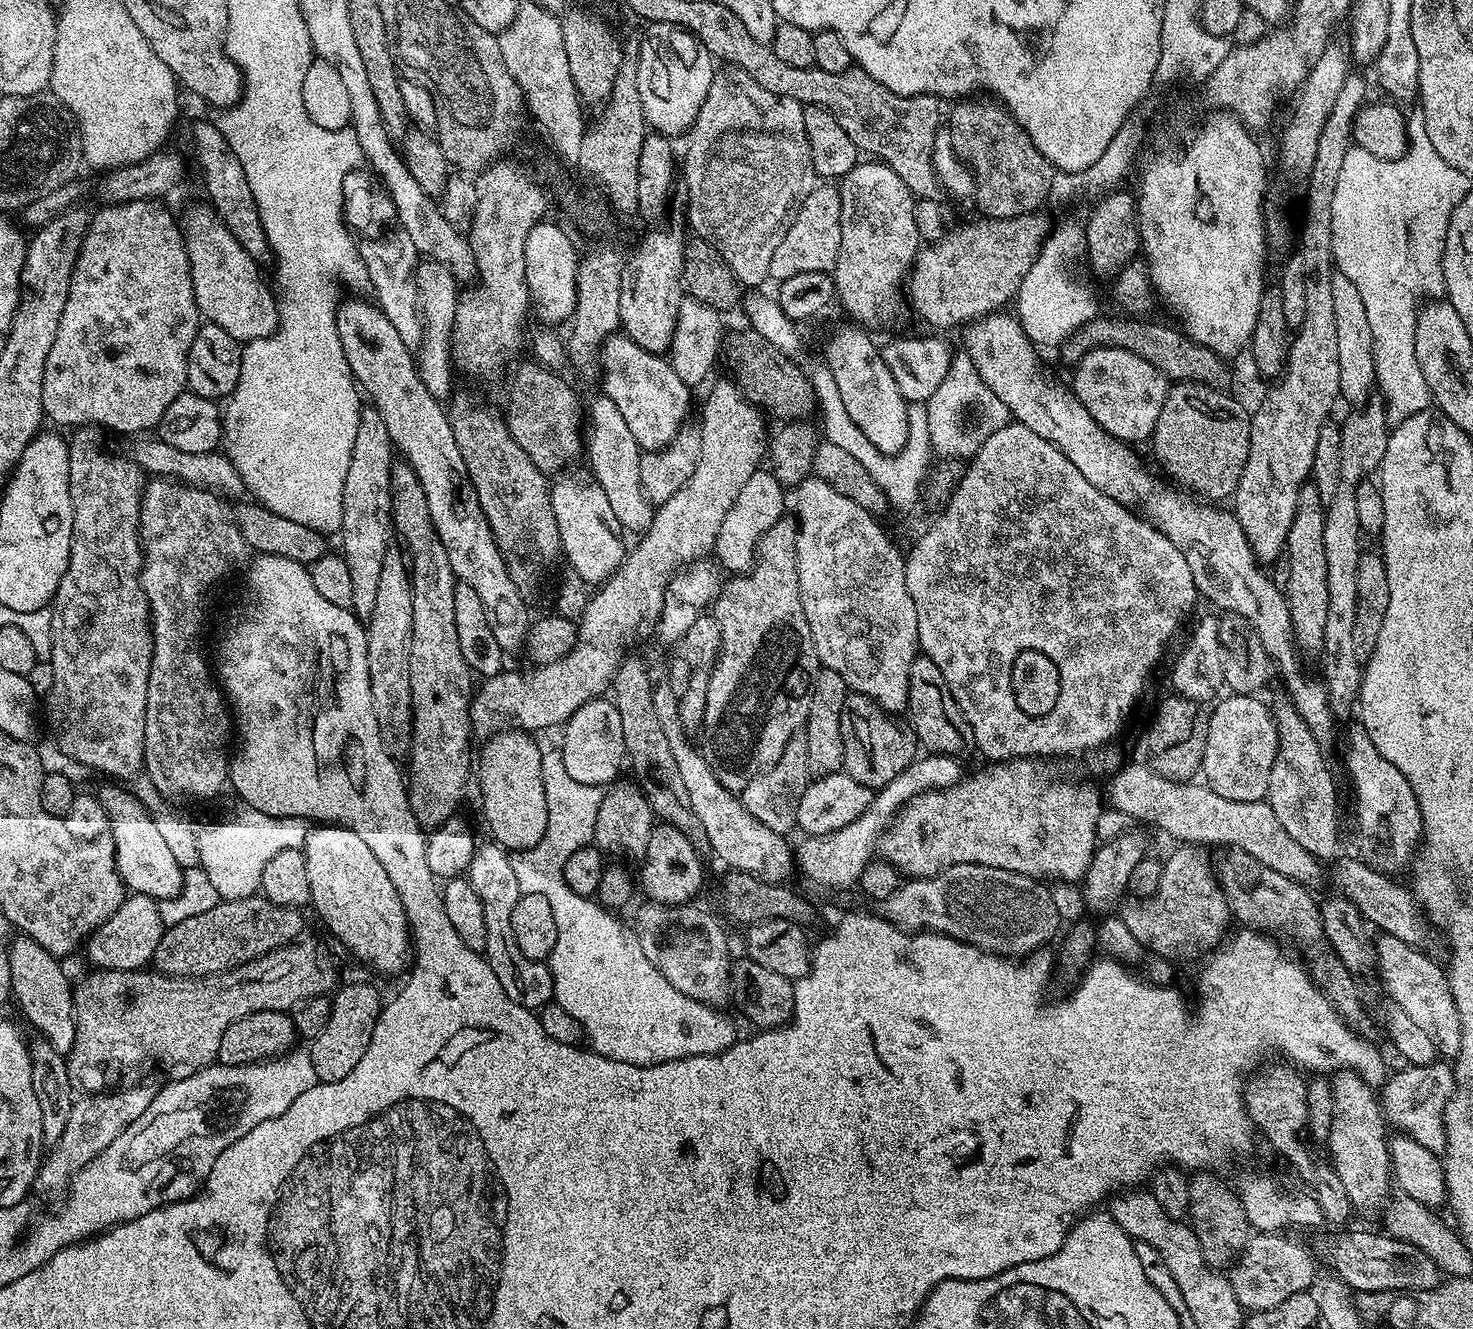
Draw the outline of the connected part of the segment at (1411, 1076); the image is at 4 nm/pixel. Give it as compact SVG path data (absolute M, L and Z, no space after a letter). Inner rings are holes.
M1437 1062L1426 1066L1413 1064L1401 1069L1401 1072L1394 1073L1389 1080L1387 1077L1383 1081L1384 1119L1391 1127L1393 1124L1398 1131L1405 1132L1418 1147L1433 1152L1436 1158L1443 1157L1446 1150L1444 1111L1452 1092L1456 1089L1456 1074L1453 1065L1448 1062Z

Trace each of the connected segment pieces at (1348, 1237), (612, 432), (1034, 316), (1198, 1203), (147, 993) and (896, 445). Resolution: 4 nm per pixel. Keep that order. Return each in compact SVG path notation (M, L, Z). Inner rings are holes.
M1340 1230L1337 1236L1328 1236L1320 1244L1320 1252L1318 1248L1318 1256L1321 1261L1324 1260L1333 1268L1335 1279L1340 1280L1342 1283L1348 1285L1352 1289L1353 1293L1358 1292L1426 1292L1436 1287L1437 1284L1441 1283L1442 1273L1439 1268L1436 1267L1434 1261L1432 1261L1428 1255L1422 1250L1418 1250L1418 1246L1414 1246L1410 1242L1405 1240L1396 1240L1393 1236L1387 1234L1381 1234L1379 1231L1376 1232L1344 1232L1348 1230Z
M597 394L592 401L586 404L586 420L592 425L586 428L586 460L588 456L588 464L592 467L591 475L597 484L602 486L602 490L606 490L606 499L610 501L610 506L614 510L614 518L618 518L621 529L627 530L629 533L643 533L650 525L652 525L652 514L654 506L644 496L642 490L642 482L640 481L640 458L642 449L638 446L638 442L634 438L634 434L630 434L630 430L626 426L626 422L622 419L622 413L618 411L618 406L614 406L614 402L610 402L606 396Z
M1066 216L1051 227L1039 255L1014 297L1017 320L1023 332L1037 346L1062 344L1073 332L1099 315L1100 309L1093 296L1069 274L1070 260L1078 257L1081 259L1087 253L1086 224L1087 221L1082 216Z
M1200 1170L1187 1181L1189 1192L1188 1216L1190 1227L1198 1238L1198 1246L1202 1246L1202 1254L1211 1268L1217 1270L1231 1269L1241 1252L1244 1251L1250 1235L1250 1225L1242 1210L1240 1197L1219 1180L1219 1175L1208 1170Z
M293 942L285 944L283 948L273 948L256 960L240 964L225 976L212 979L200 976L195 979L195 983L182 976L166 976L155 970L93 971L93 976L75 985L72 994L76 1037L74 1046L66 1054L68 1077L73 1082L80 1082L84 1072L92 1072L103 1064L120 1064L123 1060L128 1064L140 1064L148 1059L164 1067L169 1081L190 1078L190 1074L207 1068L219 1057L222 1034L234 1022L255 1012L288 1012L304 1000L333 991L335 974L316 957L315 950L304 943Z
M840 368L840 376L834 376L834 380L841 391L841 397L844 397L844 392L852 392L852 388L856 388L856 400L842 402L845 403L846 412L850 414L851 420L862 430L867 440L882 453L899 453L908 437L908 402L898 390L893 374L889 372L888 376L880 376L880 372L872 372L872 368ZM868 380L872 380L872 388L860 388L860 384L868 384Z

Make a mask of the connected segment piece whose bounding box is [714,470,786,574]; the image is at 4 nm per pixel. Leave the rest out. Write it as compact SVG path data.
M758 470L750 474L738 498L734 498L734 506L730 506L730 514L726 514L726 522L722 522L722 530L718 530L714 556L715 559L720 559L721 569L724 567L728 574L752 571L752 563L756 560L756 547L760 545L762 534L766 534L766 530L770 530L770 526L774 526L774 522L778 522L785 515L784 495L786 489L772 471Z

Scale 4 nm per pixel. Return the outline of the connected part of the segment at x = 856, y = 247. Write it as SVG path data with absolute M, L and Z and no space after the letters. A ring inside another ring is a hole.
M857 162L849 172L839 177L840 202L842 204L842 242L838 250L838 262L830 275L836 282L836 300L861 325L884 324L900 312L902 285L916 259L922 239L914 222L914 206L917 197L890 170L890 166L879 162Z

